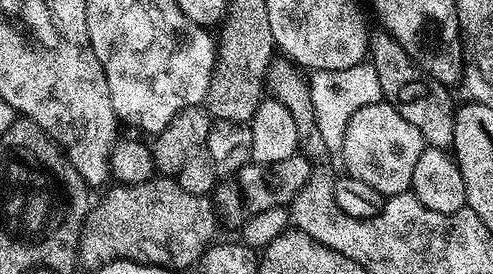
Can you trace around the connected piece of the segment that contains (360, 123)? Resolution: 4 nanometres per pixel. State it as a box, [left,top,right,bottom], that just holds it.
[339,102,426,198]

